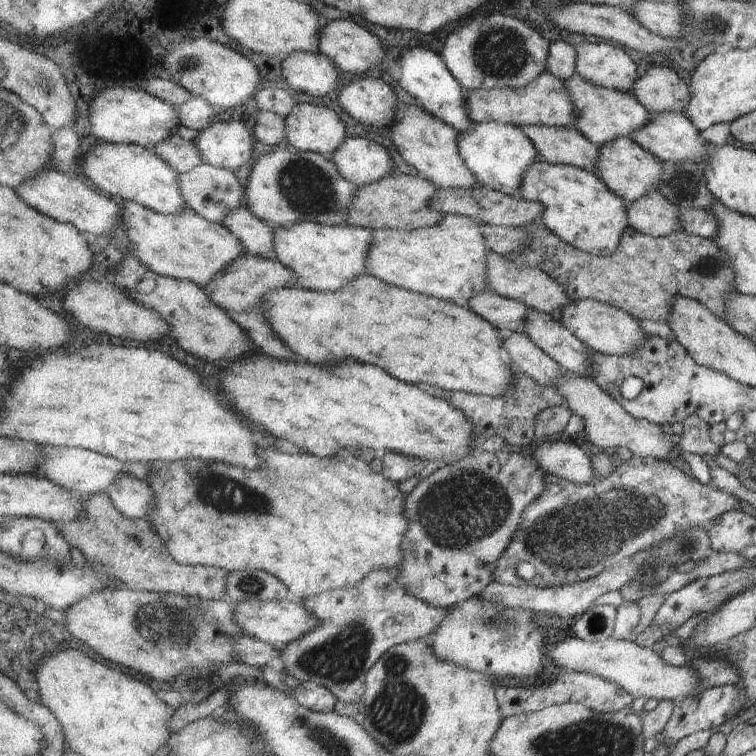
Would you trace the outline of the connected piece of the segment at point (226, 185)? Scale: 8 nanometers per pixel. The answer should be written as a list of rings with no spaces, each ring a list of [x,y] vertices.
[[[200,164],[198,167],[180,173],[178,183],[186,204],[205,220],[214,223],[226,222],[226,216],[241,206],[241,194],[245,192],[245,186],[231,169],[220,169],[213,165]]]

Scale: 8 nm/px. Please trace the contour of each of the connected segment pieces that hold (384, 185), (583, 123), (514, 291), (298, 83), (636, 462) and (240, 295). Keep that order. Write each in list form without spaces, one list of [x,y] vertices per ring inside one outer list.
[[[389,173],[385,178],[358,188],[352,198],[351,207],[346,210],[348,213],[346,222],[369,230],[389,227],[395,230],[412,231],[433,226],[445,216],[444,213],[433,210],[430,206],[430,200],[436,195],[437,189],[427,178]]]
[[[576,73],[561,82],[575,111],[573,128],[597,148],[614,138],[628,137],[632,130],[648,121],[649,112],[629,92],[595,86]]]
[[[491,251],[488,254],[486,272],[489,292],[525,303],[530,309],[551,314],[553,310],[564,307],[567,303],[571,302],[571,300],[565,296],[565,293],[557,284],[557,281],[551,279],[542,269],[516,267],[511,261],[505,258],[505,256],[501,256],[495,251]]]
[[[297,51],[281,64],[282,77],[297,92],[327,96],[337,88],[337,68],[319,52]]]
[[[632,455],[628,460],[621,461],[607,478],[593,477],[585,484],[572,483],[555,475],[547,477],[546,482],[551,484],[547,484],[544,493],[525,509],[515,538],[497,561],[493,576],[499,584],[522,584],[522,579],[517,578],[517,564],[523,561],[534,566],[536,575],[531,583],[541,588],[587,581],[629,556],[633,557],[660,541],[670,539],[681,529],[706,527],[721,513],[740,508],[739,500],[722,489],[711,484],[702,485],[699,481],[685,476],[667,461],[653,457]]]
[[[249,253],[227,265],[226,269],[213,277],[203,289],[207,290],[212,300],[225,311],[227,309],[244,311],[254,306],[262,306],[262,298],[266,292],[279,287],[295,286],[296,278],[297,275],[279,261]]]

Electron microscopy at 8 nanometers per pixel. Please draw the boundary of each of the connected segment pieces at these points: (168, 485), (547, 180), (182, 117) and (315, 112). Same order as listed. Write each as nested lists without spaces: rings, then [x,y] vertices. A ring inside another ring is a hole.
[[[271,446],[271,448],[257,450],[257,454],[261,454],[261,458],[265,462],[265,468],[245,470],[245,468],[235,468],[235,466],[221,464],[221,462],[203,462],[203,460],[195,460],[195,458],[175,462],[152,461],[148,480],[146,481],[151,485],[155,498],[154,505],[148,512],[147,519],[157,531],[157,534],[166,542],[173,558],[176,558],[182,565],[219,567],[227,569],[230,573],[247,569],[269,571],[290,588],[292,597],[302,602],[307,597],[330,590],[354,587],[375,569],[385,569],[396,574],[394,571],[398,570],[398,566],[403,560],[404,550],[402,549],[402,544],[404,536],[408,531],[408,522],[404,513],[406,495],[403,495],[403,492],[397,488],[395,481],[385,478],[385,475],[380,472],[375,474],[371,470],[369,463],[365,462],[355,450],[351,452],[351,450],[341,449],[330,457],[321,458],[311,453],[288,454],[280,452],[277,448]],[[237,492],[243,494],[243,498],[239,498],[239,504],[235,504]]]
[[[545,159],[535,161],[525,171],[520,197],[540,202],[544,206],[540,222],[566,243],[587,254],[612,253],[621,231],[627,227],[627,202],[610,191],[592,171],[573,165],[553,164]]]
[[[191,97],[187,102],[172,107],[177,113],[179,126],[186,126],[201,132],[210,124],[217,122],[213,119],[219,108],[207,103],[201,97]]]
[[[299,103],[285,118],[286,142],[297,151],[329,157],[349,137],[337,112],[325,106]]]

